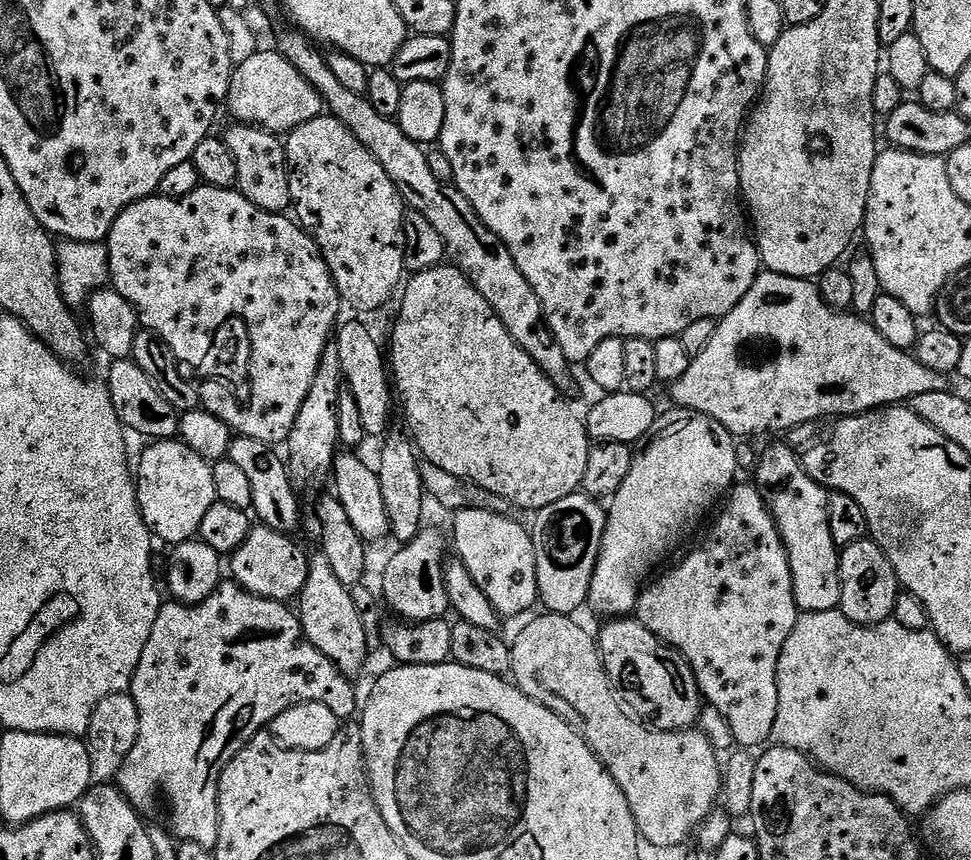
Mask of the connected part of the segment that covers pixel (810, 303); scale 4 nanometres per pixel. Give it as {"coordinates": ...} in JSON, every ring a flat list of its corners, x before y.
{"coordinates":[[764,270,757,276,754,286,750,286,746,298,742,298,742,302,738,302,738,306,734,306,730,314,720,317,714,330,714,338,710,338,706,350,692,357,690,370,686,370,682,378,678,378,671,392,673,398,676,399,675,407,689,408,706,414,722,426,726,426,726,430,732,433,733,437,741,438,740,436,760,436,763,432,784,432,787,428,796,428,799,424,806,423,807,420,820,420,823,416,832,416,831,418,861,416,863,412,874,412,878,408,900,406,918,398,918,394,949,391,948,382,950,382,948,376,938,374,938,370,929,370,927,366,922,366,922,362,918,362,911,351,890,346,890,342,886,342,886,338,882,338,882,334,878,334,876,327,863,315,853,314,851,311,838,312,829,306,822,298,819,287,812,280,803,280]]}

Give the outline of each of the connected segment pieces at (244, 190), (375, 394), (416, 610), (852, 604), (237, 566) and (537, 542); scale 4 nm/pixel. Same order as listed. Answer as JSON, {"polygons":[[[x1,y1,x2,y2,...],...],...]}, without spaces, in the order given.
{"polygons":[[[232,122,222,139,226,146,230,146,230,154,234,154,234,166,238,166,235,187,239,192,262,210,287,213,293,207,293,202,285,141,277,133,239,122]],[[346,320,334,333,334,343,338,346,338,358,342,362,346,390,354,394,354,402,358,402,365,437,380,436,392,420,392,404,394,408,394,384,390,379,386,352,385,349,384,352,380,349,375,334,362,321]],[[425,528,403,545,401,552,396,552,388,560,384,568,384,600,397,612,399,619,404,622,415,622,421,624,427,620,439,620,449,611,448,595,444,585,444,556,445,537,433,529]],[[865,538,846,546,840,553,840,606,839,612,850,622,879,626,893,619,895,602,902,593,894,566,886,554,871,538]],[[263,526,253,527,246,542,242,542,242,546,238,546,238,550,230,557,231,579,255,596,281,602,295,601,300,595,302,586,306,586,310,556,292,539,287,532,275,532]],[[579,491,541,508,533,520,536,521,530,524,530,531,536,555,539,603,545,604,549,613,572,616,588,603,592,572,596,569,608,521,605,505]]]}

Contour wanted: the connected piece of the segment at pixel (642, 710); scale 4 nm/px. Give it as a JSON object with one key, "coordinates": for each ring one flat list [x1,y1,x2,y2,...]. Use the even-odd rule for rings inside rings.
{"coordinates":[[612,618,605,624,608,625,601,630,600,636,598,632,600,657,612,688,620,697,625,709,645,725,661,732,683,732,691,729,695,725,692,723,700,716,702,697,696,675,692,673,687,658,674,651,668,644,663,644,654,634,650,634,650,630,646,630,646,626,642,626,635,618]]}

